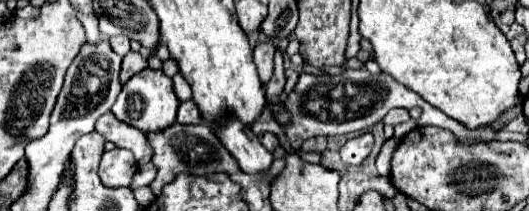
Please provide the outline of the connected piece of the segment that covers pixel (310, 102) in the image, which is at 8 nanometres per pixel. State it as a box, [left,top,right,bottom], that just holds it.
[285,67,495,149]

